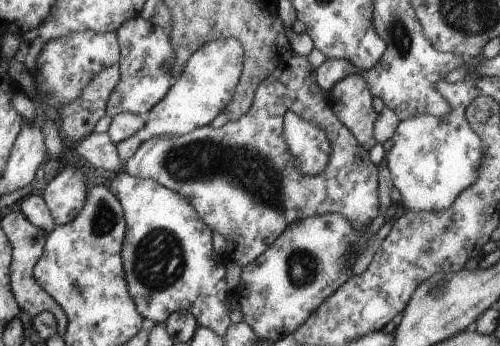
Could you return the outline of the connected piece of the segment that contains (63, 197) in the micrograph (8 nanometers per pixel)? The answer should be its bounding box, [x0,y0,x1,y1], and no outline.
[42,167,87,227]

